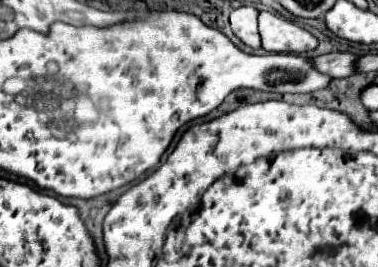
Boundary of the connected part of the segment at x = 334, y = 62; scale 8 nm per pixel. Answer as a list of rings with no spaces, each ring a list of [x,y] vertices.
[[[328,53],[328,55],[314,57],[314,67],[336,79],[352,77],[354,73],[358,73],[356,59],[358,57],[354,53]]]

